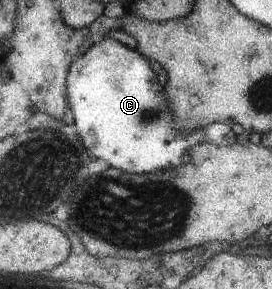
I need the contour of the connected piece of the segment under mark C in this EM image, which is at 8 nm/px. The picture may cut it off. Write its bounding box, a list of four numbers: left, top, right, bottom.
[65,36,235,173]

